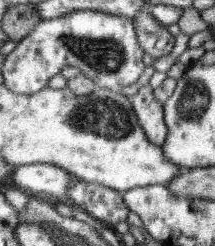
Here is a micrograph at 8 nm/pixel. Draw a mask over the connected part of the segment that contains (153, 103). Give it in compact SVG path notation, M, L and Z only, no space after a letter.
M149 89L133 95L131 101L138 124L145 131L149 142L162 146L168 131L164 120L164 105L155 99Z

